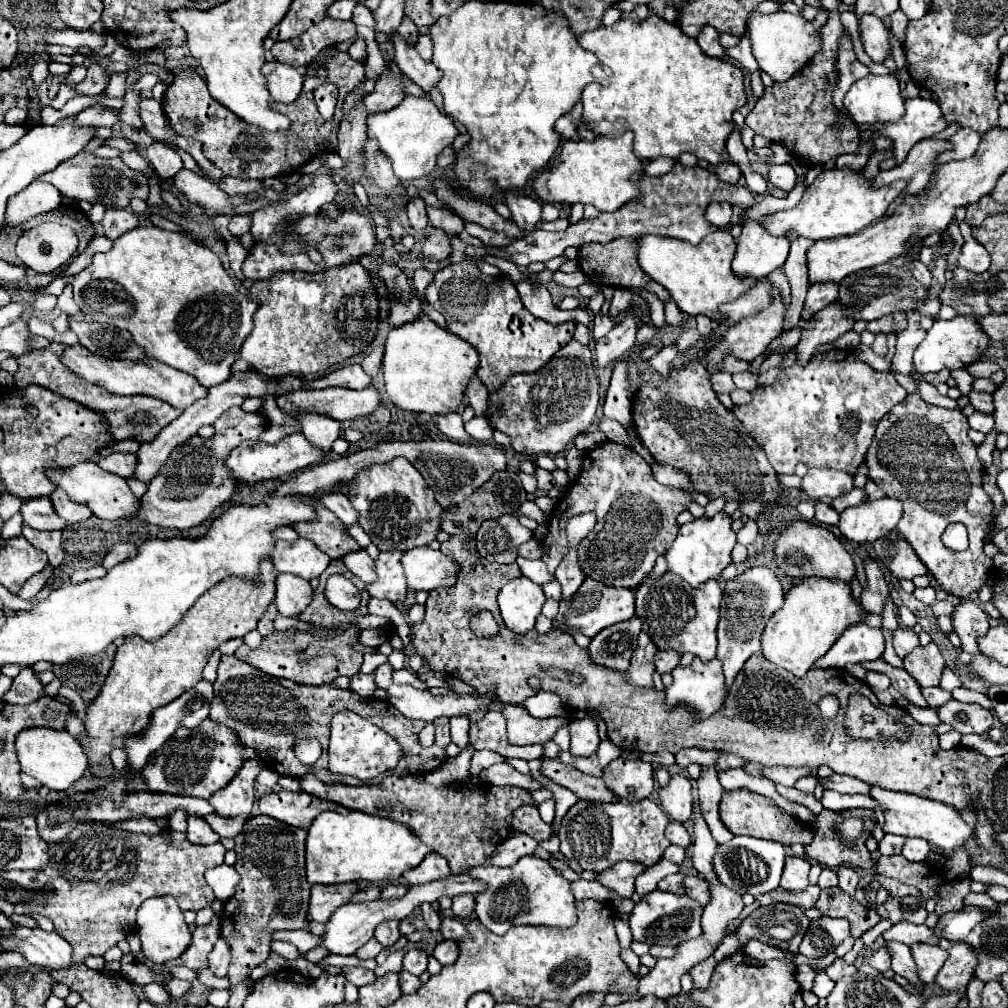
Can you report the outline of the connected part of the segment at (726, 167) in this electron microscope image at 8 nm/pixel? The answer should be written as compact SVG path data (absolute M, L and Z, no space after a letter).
M721 163L721 165L709 165L709 171L713 171L717 175L719 181L725 183L737 183L741 177L741 169L733 163Z

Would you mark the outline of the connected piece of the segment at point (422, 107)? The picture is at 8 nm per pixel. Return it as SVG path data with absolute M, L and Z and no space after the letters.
M405 97L395 109L369 115L367 127L367 135L377 139L381 151L393 161L393 173L401 183L429 175L435 169L437 155L459 135L459 131L455 131L453 119L441 113L441 109L429 97Z

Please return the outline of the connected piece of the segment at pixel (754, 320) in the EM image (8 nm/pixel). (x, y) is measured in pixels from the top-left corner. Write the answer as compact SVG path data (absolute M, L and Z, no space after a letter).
M773 289L773 299L767 309L761 309L753 317L745 317L743 321L733 325L725 333L725 341L719 347L709 349L709 373L719 371L721 357L727 353L733 353L739 359L745 357L745 361L749 363L765 353L769 343L781 333L785 311L787 309L783 305L781 291Z

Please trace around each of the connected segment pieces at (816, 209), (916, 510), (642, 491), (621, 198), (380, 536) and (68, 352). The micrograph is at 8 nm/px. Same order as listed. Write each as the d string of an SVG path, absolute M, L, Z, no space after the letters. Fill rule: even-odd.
M825 167L823 173L807 187L803 199L797 207L773 213L769 221L763 221L765 229L773 235L785 235L787 231L795 231L805 239L833 239L841 235L855 235L861 229L873 225L881 217L885 217L887 207L903 193L907 181L895 181L889 187L875 189L873 179L867 179L863 171L853 169L839 169L839 167Z
M917 393L907 395L907 399L901 405L895 405L889 411L889 415L885 415L879 421L877 433L865 457L865 465L869 469L867 477L875 481L885 491L887 497L897 497L905 505L905 513L897 525L897 531L901 531L907 537L909 545L915 549L925 567L933 573L937 583L945 591L961 599L967 599L971 593L985 587L987 579L997 573L993 559L983 553L985 537L993 527L993 503L989 495L983 491L981 481L985 469L977 457L977 445L969 439L967 431L969 431L967 417L959 409L943 409L929 405ZM949 523L963 523L967 527L969 547L961 553L951 551L941 543L941 535Z
M607 441L603 445L597 445L595 449L585 451L583 455L585 457L581 465L581 475L559 501L573 505L559 505L553 511L547 525L549 533L543 539L541 559L553 573L569 547L565 535L565 519L575 513L593 511L597 515L597 525L579 547L579 565L583 573L607 585L635 589L651 573L655 559L667 553L667 549L675 541L679 531L675 519L683 509L687 509L693 497L681 489L659 485L653 479L651 467L631 447ZM627 537L631 549L623 549L627 547Z
M623 133L619 137L597 135L593 141L567 141L561 149L559 161L555 161L547 171L533 179L533 189L537 197L545 203L591 203L599 211L617 211L625 201L639 197L641 191L629 181L629 177L639 171L643 163L633 155L633 133Z
M403 457L385 465L371 465L355 477L355 489L349 495L351 505L359 511L359 525L381 551L409 551L429 545L441 531L441 505L435 501L423 475Z
M79 343L63 345L61 363L71 373L75 373L77 377L81 377L89 383L101 385L109 393L115 393L115 395L149 395L149 397L157 397L161 401L167 401L169 405L179 407L179 409L187 409L193 401L199 401L207 393L207 387L203 387L197 379L193 379L193 375L181 373L177 369L169 369L169 365L161 365L159 361L153 361L153 359L145 359L145 361L107 359L107 357L89 353Z

